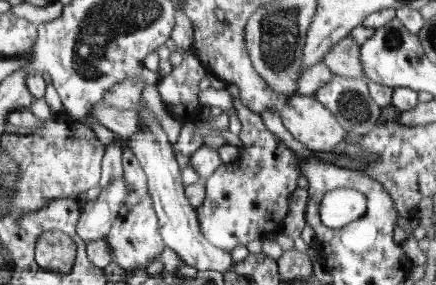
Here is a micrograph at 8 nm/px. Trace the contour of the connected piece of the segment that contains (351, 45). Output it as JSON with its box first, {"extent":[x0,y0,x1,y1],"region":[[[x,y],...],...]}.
{"extent":[322,37,367,79],"region":[[[354,37],[342,39],[342,42],[322,59],[322,63],[336,75],[367,79],[359,59],[360,47]]]}

